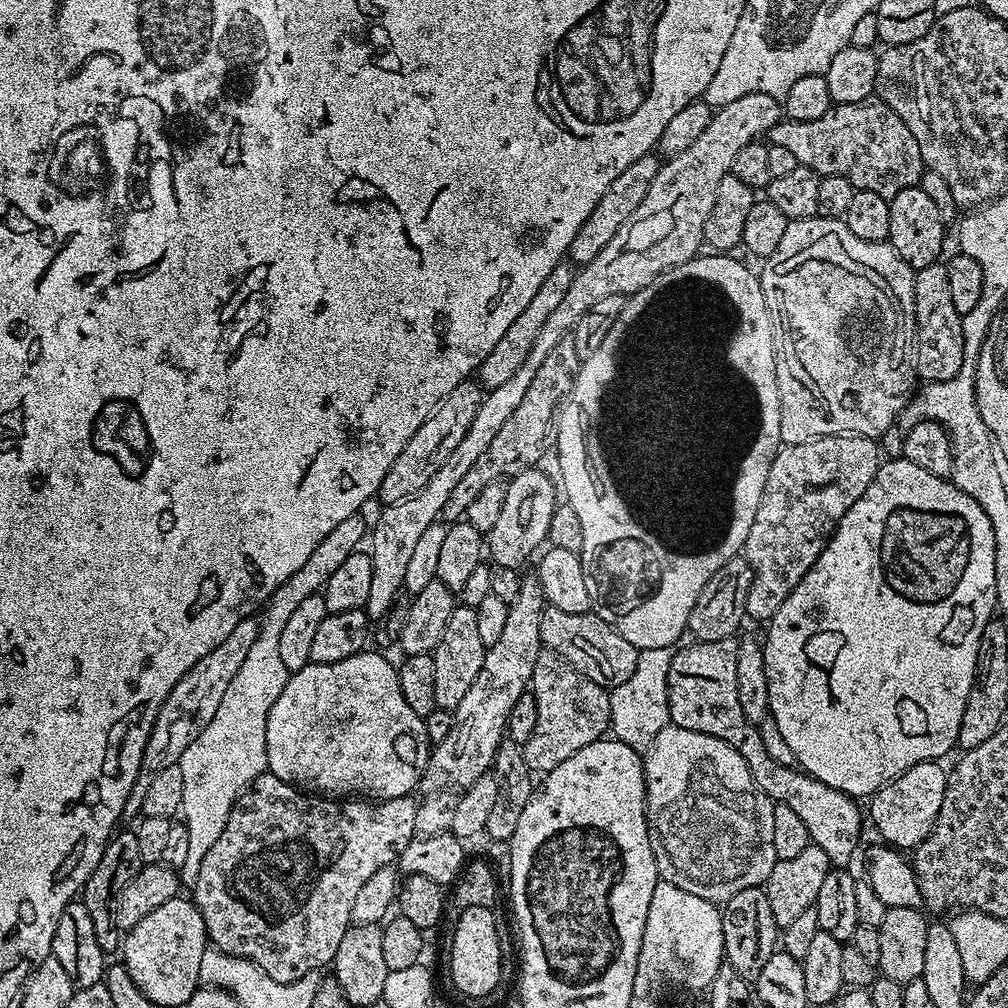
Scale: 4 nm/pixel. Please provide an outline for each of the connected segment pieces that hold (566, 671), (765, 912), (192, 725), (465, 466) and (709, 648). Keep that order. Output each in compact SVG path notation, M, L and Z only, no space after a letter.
M541 650L538 654L538 662L534 662L534 674L530 690L538 702L538 722L534 722L534 734L522 745L522 751L526 758L526 766L533 774L547 774L553 772L562 762L570 760L574 754L582 750L582 746L590 746L601 739L600 736L609 731L611 725L611 698L609 689L600 684L590 682L570 662L563 660L556 652Z
M763 887L738 890L738 894L723 901L720 917L725 961L734 970L738 970L743 980L755 982L758 974L762 974L762 966L766 966L766 962L778 948L778 929L774 914L770 914L770 902Z
M250 615L242 622L238 622L238 626L234 626L232 633L219 646L214 646L214 650L210 650L206 658L194 662L194 666L190 666L187 674L176 683L174 690L170 690L170 694L158 710L156 721L148 735L143 771L126 798L125 817L141 815L140 807L146 798L146 790L150 786L153 774L161 772L163 768L169 768L172 764L179 764L180 756L186 750L186 746L190 746L190 742L198 738L198 734L202 734L206 726L210 726L210 718L218 714L218 705L222 702L222 694L226 694L226 686L230 686L234 674L238 674L246 653L250 651L250 645L258 636L259 629L260 621L255 615Z
M745 94L743 98L738 98L726 106L715 109L712 113L710 126L706 126L704 133L687 150L682 150L682 154L665 159L661 163L658 174L654 174L654 182L650 182L650 190L646 190L646 198L642 198L638 210L634 210L634 214L630 214L630 222L626 222L626 226L622 226L622 230L618 230L618 234L614 234L614 238L610 238L610 242L606 242L606 246L602 246L602 250L598 254L598 258L594 258L594 262L583 265L577 271L574 282L570 284L570 290L566 290L561 304L550 314L550 318L546 318L546 323L542 326L542 331L538 333L538 338L534 338L534 346L530 346L530 354L526 354L526 362L522 362L522 366L518 366L517 373L513 374L505 384L491 389L481 399L478 410L474 414L474 422L470 422L470 430L466 430L466 434L462 438L462 442L458 442L454 454L450 454L450 458L446 458L446 462L442 462L442 466L438 466L434 478L430 478L430 482L426 486L422 486L422 490L418 490L418 494L405 500L399 500L397 504L383 505L379 509L381 511L380 517L377 518L376 525L373 528L371 525L370 528L370 544L372 540L370 555L374 566L374 575L370 581L370 598L366 605L369 617L383 618L387 616L388 609L401 595L406 578L406 565L413 554L418 538L422 538L422 534L426 534L429 526L441 519L454 486L458 486L459 480L467 474L470 466L474 466L474 462L478 462L478 458L486 451L486 446L490 446L490 441L497 436L498 430L502 430L502 425L510 418L510 414L514 414L514 409L522 403L526 389L529 388L530 382L534 382L534 373L538 371L538 366L542 366L542 361L550 355L550 350L554 350L554 346L558 346L558 342L562 342L562 338L569 335L575 328L578 318L582 318L582 314L586 314L586 310L590 310L590 306L596 305L602 298L606 298L610 294L622 294L625 298L631 297L632 293L640 292L642 289L657 283L664 273L674 266L678 266L697 255L704 244L706 218L710 218L710 209L714 207L718 186L722 183L722 178L730 175L738 150L742 150L742 146L759 141L774 125L779 124L781 119L782 104L777 97L770 94Z
M722 638L718 642L695 642L688 648L676 650L673 661L670 662L668 678L669 718L671 723L679 728L694 730L698 734L710 734L714 738L722 738L748 763L750 774L754 782L775 803L790 806L808 831L811 843L818 846L826 854L829 865L851 865L852 855L860 844L860 808L853 797L842 790L834 790L834 786L826 786L826 782L815 780L799 767L791 768L782 762L774 762L770 754L766 754L766 746L762 746L762 738L757 725L748 721L746 714L742 714L742 705L738 703L738 643L733 638Z

